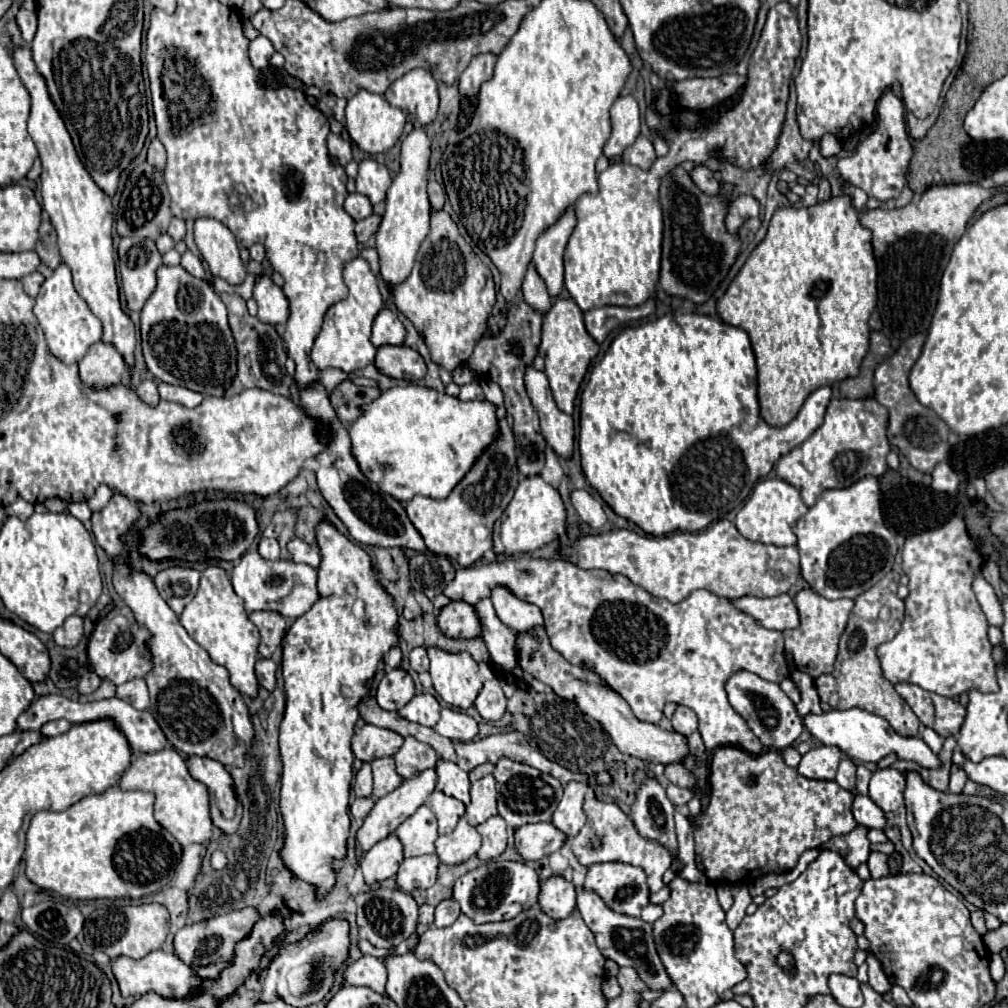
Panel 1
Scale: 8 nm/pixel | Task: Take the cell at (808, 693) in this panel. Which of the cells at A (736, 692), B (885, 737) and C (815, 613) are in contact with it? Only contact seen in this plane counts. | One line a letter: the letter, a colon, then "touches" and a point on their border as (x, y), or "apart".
A: touches (797, 711)
B: touches (814, 713)
C: touches (805, 672)

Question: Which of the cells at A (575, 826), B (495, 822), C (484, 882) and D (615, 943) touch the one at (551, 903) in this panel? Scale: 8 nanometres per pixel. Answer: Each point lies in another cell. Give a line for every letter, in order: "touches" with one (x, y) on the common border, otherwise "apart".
A: apart
B: apart
C: touches (538, 893)
D: touches (575, 896)

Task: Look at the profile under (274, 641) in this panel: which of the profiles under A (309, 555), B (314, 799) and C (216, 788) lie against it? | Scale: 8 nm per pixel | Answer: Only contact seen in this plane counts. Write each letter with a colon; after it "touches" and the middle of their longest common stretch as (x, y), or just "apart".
A: apart
B: touches (284, 635)
C: apart

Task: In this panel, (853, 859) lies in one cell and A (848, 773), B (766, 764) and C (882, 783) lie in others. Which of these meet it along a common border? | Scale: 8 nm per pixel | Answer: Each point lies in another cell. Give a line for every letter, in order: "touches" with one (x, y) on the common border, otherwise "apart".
A: apart
B: touches (849, 832)
C: apart

